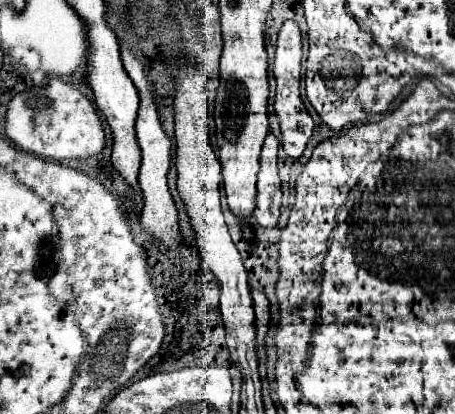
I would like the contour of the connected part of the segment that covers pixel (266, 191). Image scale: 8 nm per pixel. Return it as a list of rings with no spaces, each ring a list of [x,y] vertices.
[[[269,131],[263,145],[263,157],[261,157],[261,171],[257,181],[257,207],[253,213],[253,223],[261,227],[275,227],[279,219],[279,207],[281,207],[281,177],[277,171],[277,149],[279,141]]]

